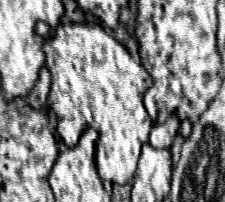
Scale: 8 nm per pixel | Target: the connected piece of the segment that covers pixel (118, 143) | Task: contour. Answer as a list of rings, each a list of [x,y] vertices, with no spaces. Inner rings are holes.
[[[43,22],[35,24],[35,32],[43,38],[43,54],[45,66],[51,72],[51,92],[49,92],[49,106],[57,114],[57,132],[61,140],[73,148],[81,136],[81,132],[91,126],[97,130],[99,138],[95,144],[95,166],[101,180],[111,184],[129,184],[137,170],[137,160],[141,154],[141,146],[149,141],[149,130],[153,126],[145,106],[143,94],[151,86],[149,72],[131,58],[127,48],[117,42],[101,24],[87,24],[87,22],[63,22],[55,28],[51,36],[51,28]]]

